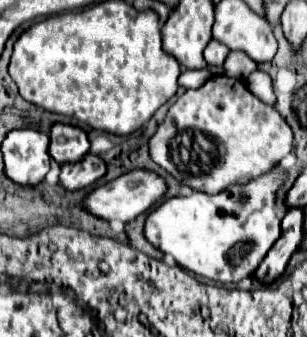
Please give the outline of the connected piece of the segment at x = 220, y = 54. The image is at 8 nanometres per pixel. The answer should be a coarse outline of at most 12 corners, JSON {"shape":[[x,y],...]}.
{"shape":[[211,40],[205,48],[209,66],[223,66],[227,48]]}

